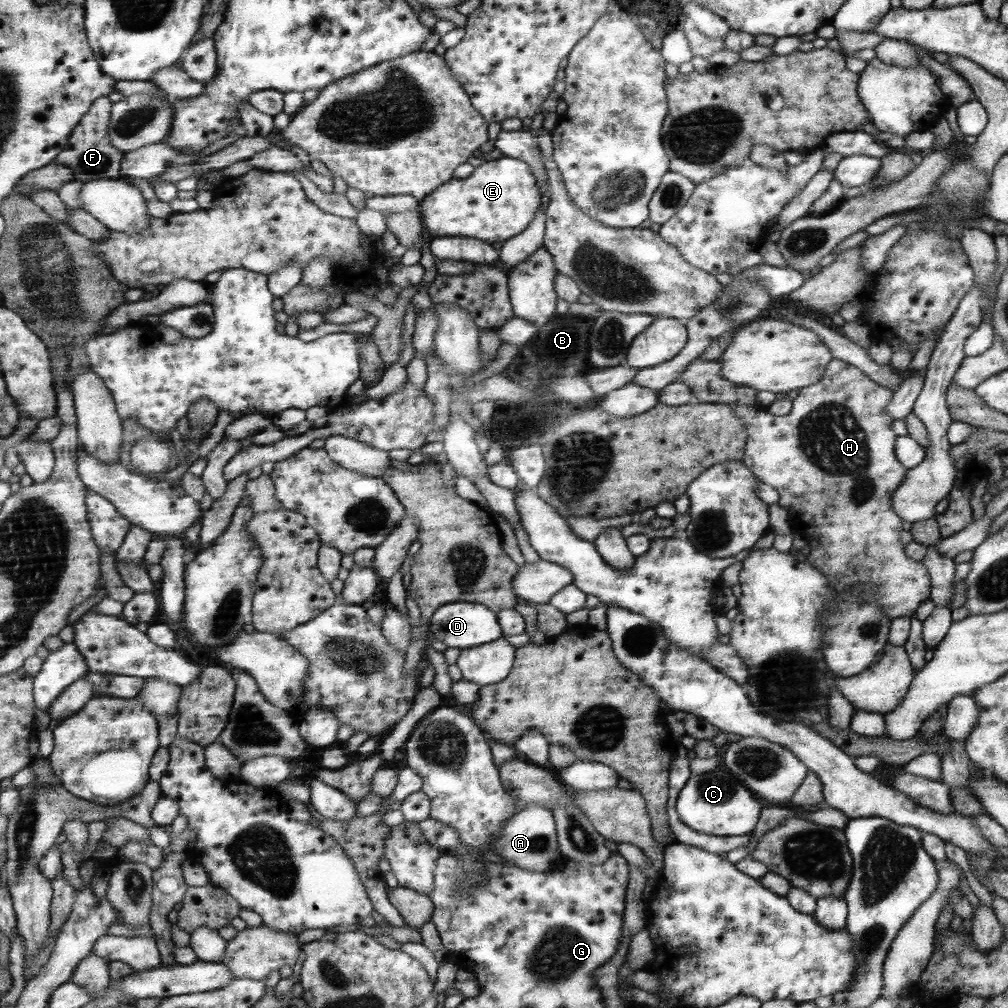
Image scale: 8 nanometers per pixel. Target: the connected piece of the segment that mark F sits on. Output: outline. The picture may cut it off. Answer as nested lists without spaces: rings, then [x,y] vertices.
[[[106,96],[98,98],[91,105],[90,111],[74,128],[70,139],[66,142],[65,150],[55,157],[54,162],[64,164],[64,166],[74,171],[75,181],[85,183],[92,180],[103,180],[104,178],[123,178],[120,173],[121,161],[126,152],[115,148],[111,144],[109,134],[113,103]]]

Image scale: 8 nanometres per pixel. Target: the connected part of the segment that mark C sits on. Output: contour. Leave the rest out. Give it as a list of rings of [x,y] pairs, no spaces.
[[[715,768],[711,772],[689,776],[674,805],[679,821],[687,828],[711,836],[749,836],[757,822],[761,804],[749,790],[731,778],[727,772]]]

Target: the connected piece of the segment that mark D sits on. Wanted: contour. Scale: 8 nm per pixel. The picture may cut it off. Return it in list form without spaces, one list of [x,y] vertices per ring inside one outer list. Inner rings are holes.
[[[454,602],[442,604],[435,609],[428,621],[429,636],[440,640],[447,648],[471,648],[493,642],[502,636],[498,617],[486,605],[468,602]]]

